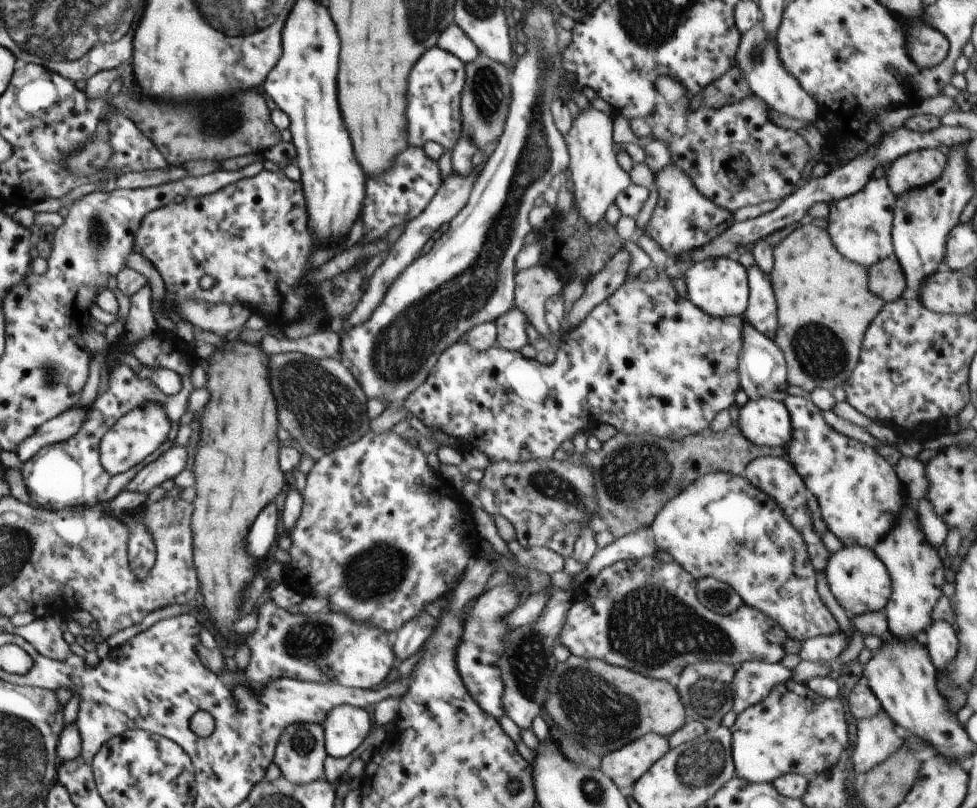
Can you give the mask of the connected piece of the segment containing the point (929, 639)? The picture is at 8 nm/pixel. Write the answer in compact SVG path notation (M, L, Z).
M943 620L933 621L927 628L923 641L938 673L947 667L959 645L956 628Z

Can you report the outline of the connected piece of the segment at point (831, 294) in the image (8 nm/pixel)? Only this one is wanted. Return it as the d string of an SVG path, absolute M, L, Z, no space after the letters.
M813 223L809 225L802 225L800 228L796 228L789 236L782 239L779 244L772 248L773 254L773 269L769 274L771 280L771 285L773 286L773 291L775 294L775 299L777 302L777 333L775 339L773 340L784 353L787 362L787 379L792 387L800 387L809 393L817 388L825 388L829 391L836 387L842 387L846 384L850 374L859 361L860 351L862 350L862 339L864 338L865 330L869 325L869 322L878 314L879 310L883 307L883 300L874 296L868 288L869 278L868 271L866 267L861 264L852 262L849 258L842 256L838 249L834 246L831 241L829 232L827 228L822 228L814 225Z

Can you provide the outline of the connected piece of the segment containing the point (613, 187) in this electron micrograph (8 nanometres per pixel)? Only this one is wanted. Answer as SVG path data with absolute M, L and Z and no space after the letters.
M586 107L573 120L569 133L565 136L571 161L568 170L572 174L574 182L574 194L576 206L580 217L589 225L596 224L605 216L608 207L615 202L616 197L630 186L632 179L617 161L617 154L614 152L614 140L612 139L612 115Z

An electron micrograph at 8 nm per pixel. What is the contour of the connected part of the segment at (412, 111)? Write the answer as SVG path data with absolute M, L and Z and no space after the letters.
M436 46L430 48L414 66L408 78L407 129L409 146L423 147L425 142L438 142L453 150L461 137L461 94L465 85L465 64L454 54Z

